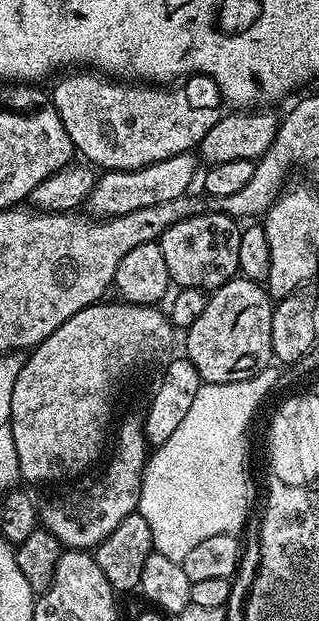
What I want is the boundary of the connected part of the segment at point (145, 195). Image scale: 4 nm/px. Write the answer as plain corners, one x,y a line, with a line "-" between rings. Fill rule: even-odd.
194,154
174,155
163,161
157,161
153,165
138,167
132,171
108,171
104,170
98,176
95,188
91,191
89,207
99,217
124,215
131,213
133,209
145,209
149,205
161,205
161,201
173,201
177,197
187,195
190,192
191,182
196,182

